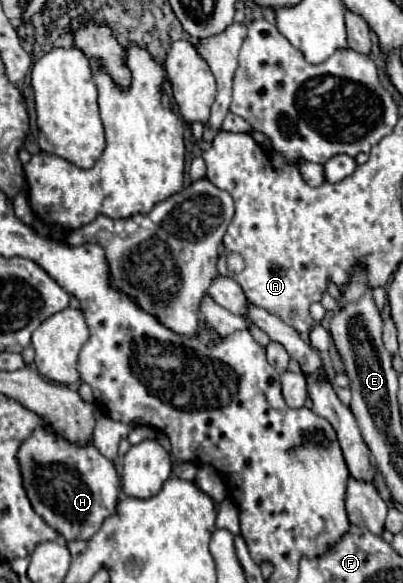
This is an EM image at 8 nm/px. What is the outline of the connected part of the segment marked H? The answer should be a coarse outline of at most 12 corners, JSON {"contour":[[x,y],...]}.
{"contour":[[44,424],[16,452],[36,514],[66,542],[116,514],[120,476]]}

